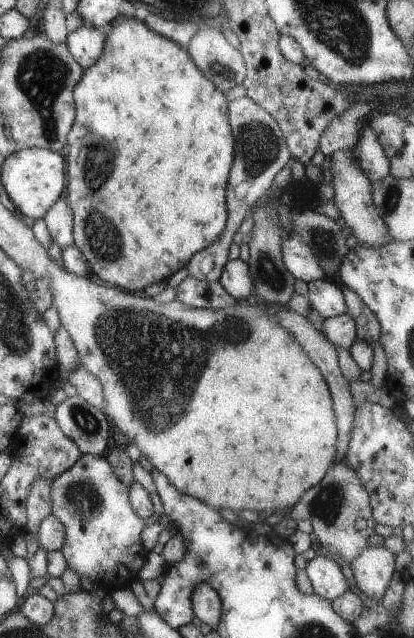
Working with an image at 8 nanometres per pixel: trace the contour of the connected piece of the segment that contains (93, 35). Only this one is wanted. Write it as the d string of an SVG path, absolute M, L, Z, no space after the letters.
M84 25L77 31L71 31L64 44L73 59L85 70L101 59L105 38L99 29Z

